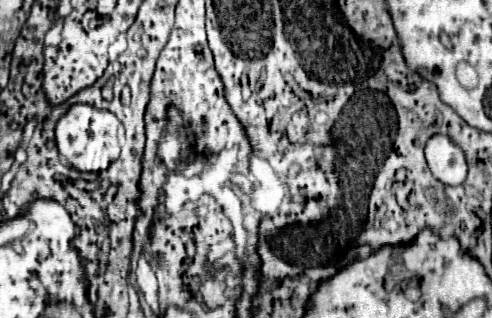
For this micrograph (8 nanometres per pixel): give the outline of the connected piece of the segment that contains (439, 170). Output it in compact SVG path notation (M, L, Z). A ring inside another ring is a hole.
M432 136L424 148L430 172L446 186L458 186L464 182L468 166L462 150L448 136Z

